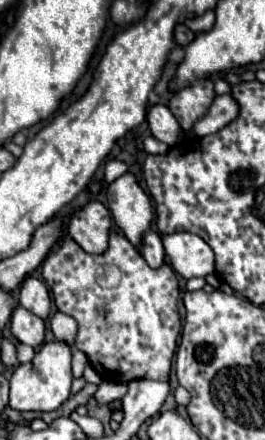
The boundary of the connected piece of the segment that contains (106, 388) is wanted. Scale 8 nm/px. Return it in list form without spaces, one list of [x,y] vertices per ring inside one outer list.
[[[102,381],[98,385],[98,391],[94,393],[94,399],[100,403],[100,405],[108,405],[110,401],[116,401],[116,399],[122,399],[128,391],[128,385],[126,383],[108,383],[108,381]]]

